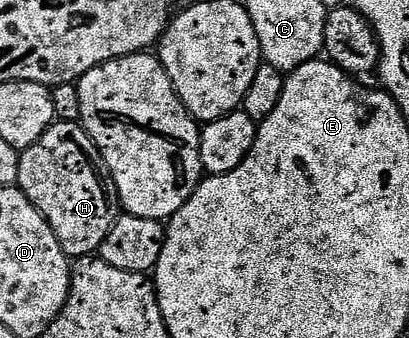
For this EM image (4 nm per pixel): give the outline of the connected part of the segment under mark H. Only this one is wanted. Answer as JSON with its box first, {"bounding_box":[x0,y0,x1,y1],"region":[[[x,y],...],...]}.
{"bounding_box":[17,121,121,257],"region":[[[58,121],[52,123],[49,130],[40,137],[32,147],[26,148],[19,156],[19,182],[17,184],[19,190],[25,193],[25,197],[29,197],[29,201],[37,208],[45,217],[45,221],[53,229],[53,233],[57,237],[57,241],[63,246],[63,252],[68,257],[91,257],[96,254],[101,245],[101,241],[105,241],[105,237],[109,233],[109,229],[115,223],[121,214],[121,204],[115,193],[115,184],[111,182],[111,175],[107,172],[105,161],[101,157],[101,153],[97,149],[97,145],[89,137],[89,133],[79,123],[60,123]]]}

